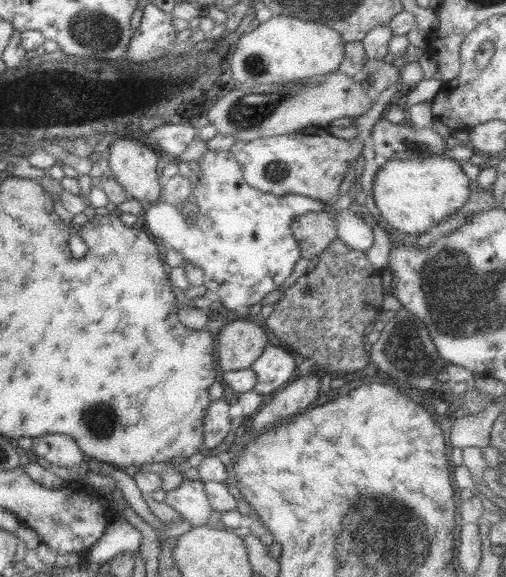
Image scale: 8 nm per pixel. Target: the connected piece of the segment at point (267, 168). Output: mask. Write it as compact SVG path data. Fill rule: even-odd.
M381 93L376 96L373 106L356 118L358 135L353 140L335 138L328 132L327 127L317 125L315 135L297 132L257 138L249 142L238 141L229 151L241 165L245 184L254 189L278 197L286 194L301 195L332 206L341 196L340 184L347 174L347 166L362 153L366 138L371 136L371 130L380 114L388 107L389 104L383 102Z

